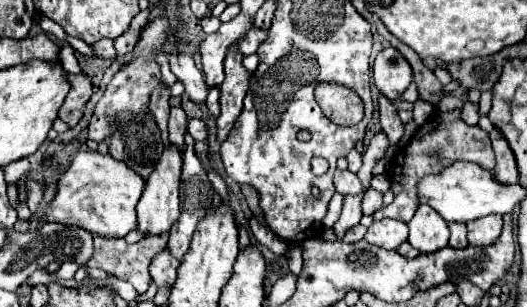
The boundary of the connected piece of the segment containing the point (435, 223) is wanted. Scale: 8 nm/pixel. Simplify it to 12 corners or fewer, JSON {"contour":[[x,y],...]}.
{"contour":[[427,205],[409,221],[421,253],[447,247],[449,227]]}

